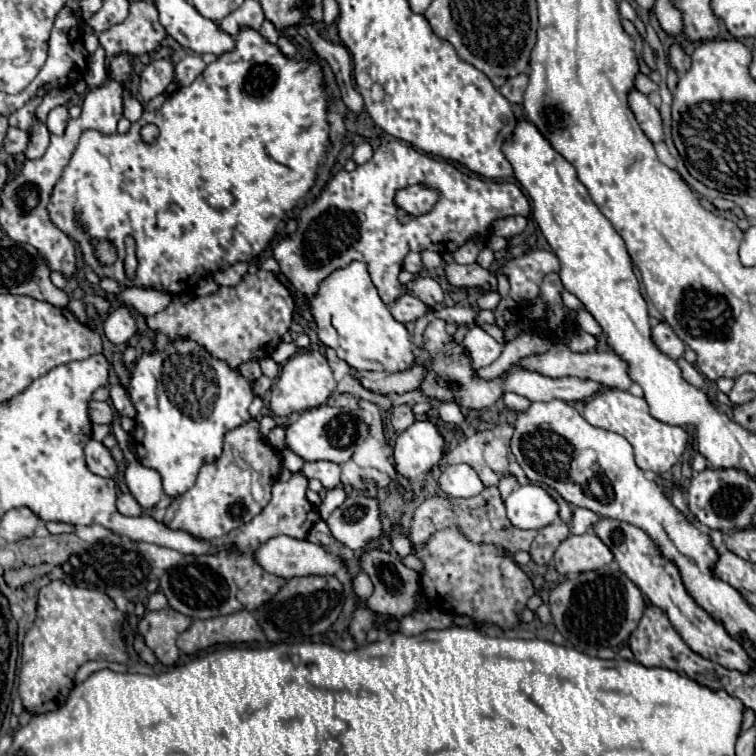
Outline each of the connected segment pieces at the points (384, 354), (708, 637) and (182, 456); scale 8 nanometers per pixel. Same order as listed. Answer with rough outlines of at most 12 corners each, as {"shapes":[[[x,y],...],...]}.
{"shapes":[[[362,262],[308,302],[318,338],[360,372],[414,364]],[[600,518],[592,532],[620,570],[666,610],[682,640],[728,670],[744,648],[686,592],[640,528]],[[192,340],[138,358],[136,458],[172,498],[250,420],[242,374]]]}

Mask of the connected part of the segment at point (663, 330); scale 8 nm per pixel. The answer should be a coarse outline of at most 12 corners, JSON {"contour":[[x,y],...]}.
{"contour":[[670,324],[652,328],[654,344],[678,360],[684,342],[672,332]]}

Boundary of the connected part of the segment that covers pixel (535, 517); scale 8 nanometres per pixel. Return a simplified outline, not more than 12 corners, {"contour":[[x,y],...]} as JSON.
{"contour":[[536,484],[506,500],[508,520],[540,530],[558,520],[558,504]]}

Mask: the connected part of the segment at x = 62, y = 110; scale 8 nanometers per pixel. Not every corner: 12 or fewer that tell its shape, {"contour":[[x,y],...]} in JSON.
{"contour":[[68,104],[56,106],[46,118],[52,134],[62,134],[68,122]]}

